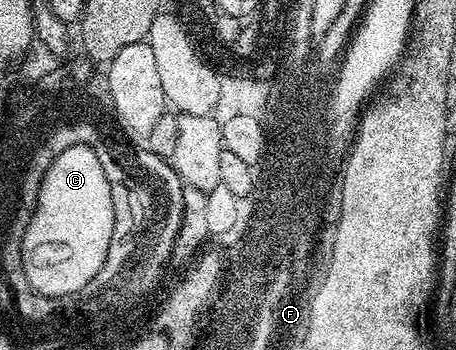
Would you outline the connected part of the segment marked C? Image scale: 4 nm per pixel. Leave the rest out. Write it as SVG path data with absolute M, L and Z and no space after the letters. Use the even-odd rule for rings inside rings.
M82 145L66 147L45 172L38 191L37 205L31 212L29 225L21 239L21 263L24 275L34 292L49 299L68 297L71 293L79 294L95 279L97 270L104 265L106 250L105 242L95 241L96 228L100 228L101 235L107 239L113 236L111 185L107 182L94 150ZM72 205L100 205L100 210L97 213L92 209L76 210L72 209Z

